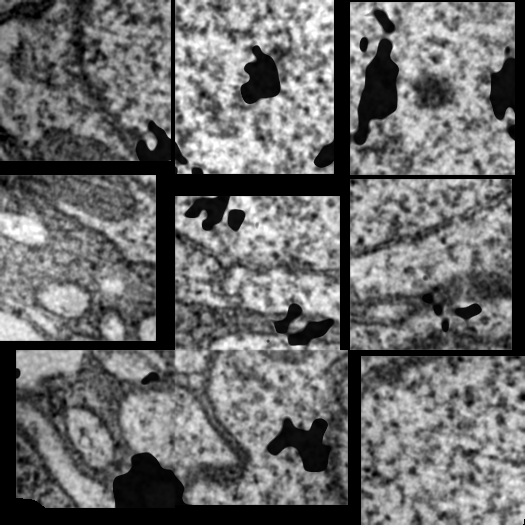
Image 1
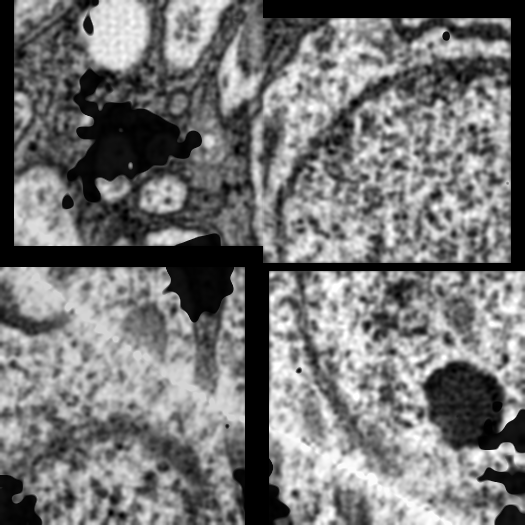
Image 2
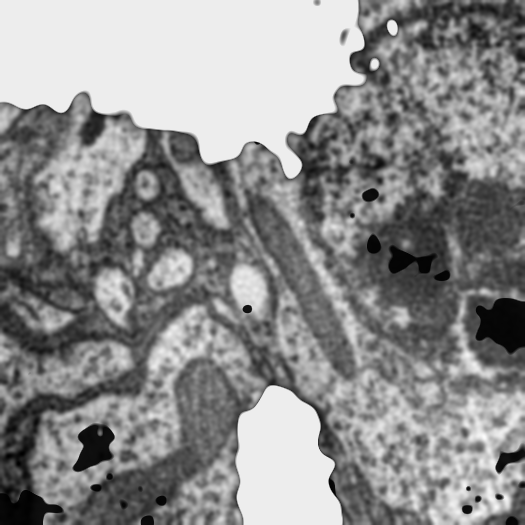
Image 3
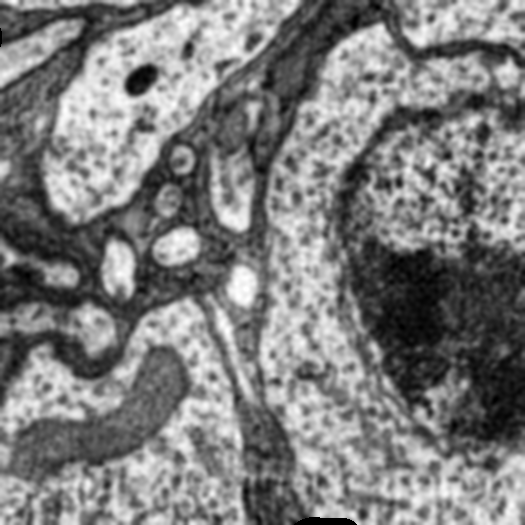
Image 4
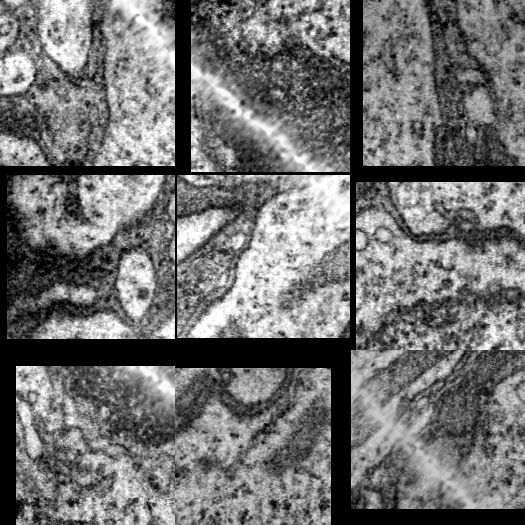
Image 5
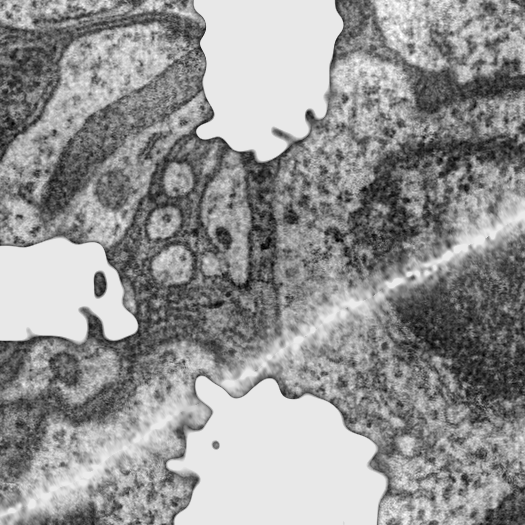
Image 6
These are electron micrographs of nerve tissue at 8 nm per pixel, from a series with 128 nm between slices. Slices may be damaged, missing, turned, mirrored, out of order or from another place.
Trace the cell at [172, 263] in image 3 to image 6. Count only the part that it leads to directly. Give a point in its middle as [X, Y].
[172, 266]

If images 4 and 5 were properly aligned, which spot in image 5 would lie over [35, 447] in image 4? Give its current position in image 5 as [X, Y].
[196, 469]

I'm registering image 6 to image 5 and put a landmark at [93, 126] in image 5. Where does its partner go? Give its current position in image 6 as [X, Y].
[254, 310]

